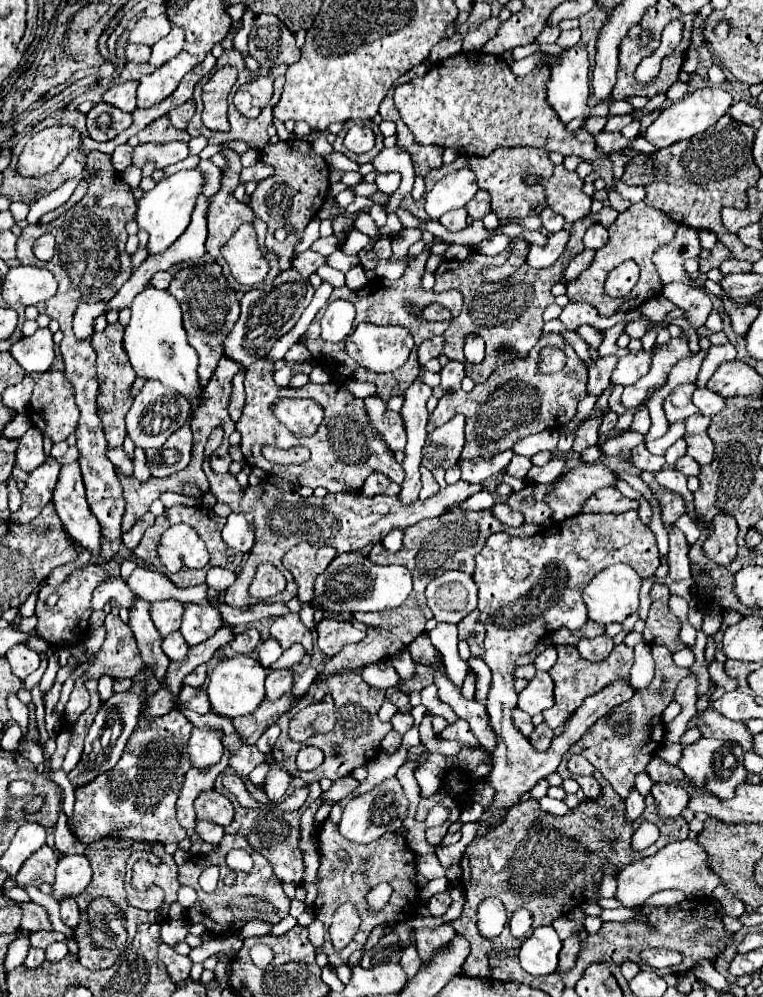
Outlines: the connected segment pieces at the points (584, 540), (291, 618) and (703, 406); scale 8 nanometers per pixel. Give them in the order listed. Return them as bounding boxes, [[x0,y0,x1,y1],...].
[[473,510,661,836],[271,614,313,654],[693,388,725,418]]

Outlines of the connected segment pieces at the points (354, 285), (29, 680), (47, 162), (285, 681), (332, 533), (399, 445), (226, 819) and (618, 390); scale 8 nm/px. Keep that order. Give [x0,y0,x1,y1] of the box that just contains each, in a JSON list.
[[347,266,367,290],[24,654,48,691],[17,126,81,176],[265,670,293,700],[203,428,481,608],[365,398,407,452],[195,790,233,826],[608,386,627,415]]

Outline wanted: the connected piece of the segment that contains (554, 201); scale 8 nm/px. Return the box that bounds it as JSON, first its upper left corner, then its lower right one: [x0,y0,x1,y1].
[543,164,591,222]

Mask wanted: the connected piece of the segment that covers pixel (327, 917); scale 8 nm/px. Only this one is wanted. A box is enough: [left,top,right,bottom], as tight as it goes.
[315,818,419,968]

